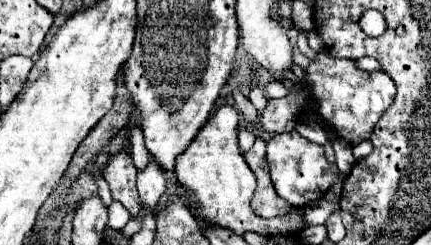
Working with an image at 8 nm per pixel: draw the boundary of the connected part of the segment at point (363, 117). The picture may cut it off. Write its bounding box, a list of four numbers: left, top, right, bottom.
[260,50,396,146]

